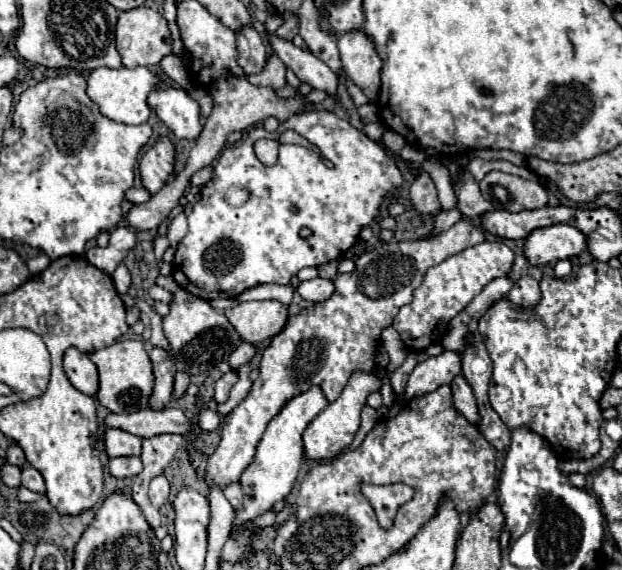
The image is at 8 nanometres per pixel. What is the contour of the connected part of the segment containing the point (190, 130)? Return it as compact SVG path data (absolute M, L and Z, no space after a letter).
M155 89L149 95L149 105L157 111L159 119L183 139L197 139L203 131L203 117L199 103L183 89Z

